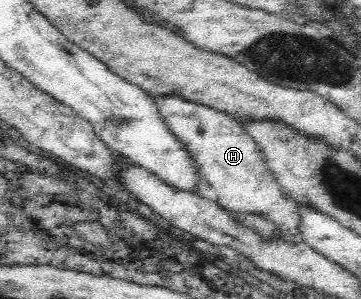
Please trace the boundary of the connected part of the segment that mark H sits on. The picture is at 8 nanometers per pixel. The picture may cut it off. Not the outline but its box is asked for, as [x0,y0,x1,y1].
[151,94,298,236]

